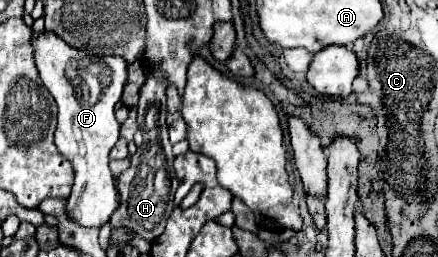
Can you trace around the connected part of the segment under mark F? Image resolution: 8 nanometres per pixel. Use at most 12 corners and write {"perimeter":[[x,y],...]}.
{"perimeter":[[31,35],[75,171],[67,217],[101,229],[119,209],[109,151],[123,57]]}

